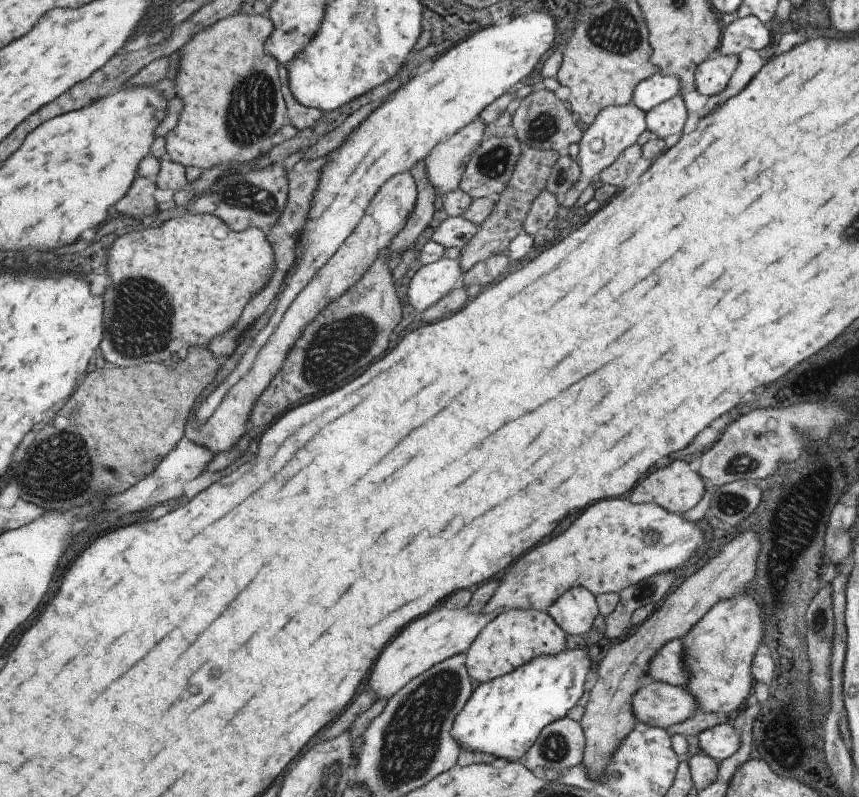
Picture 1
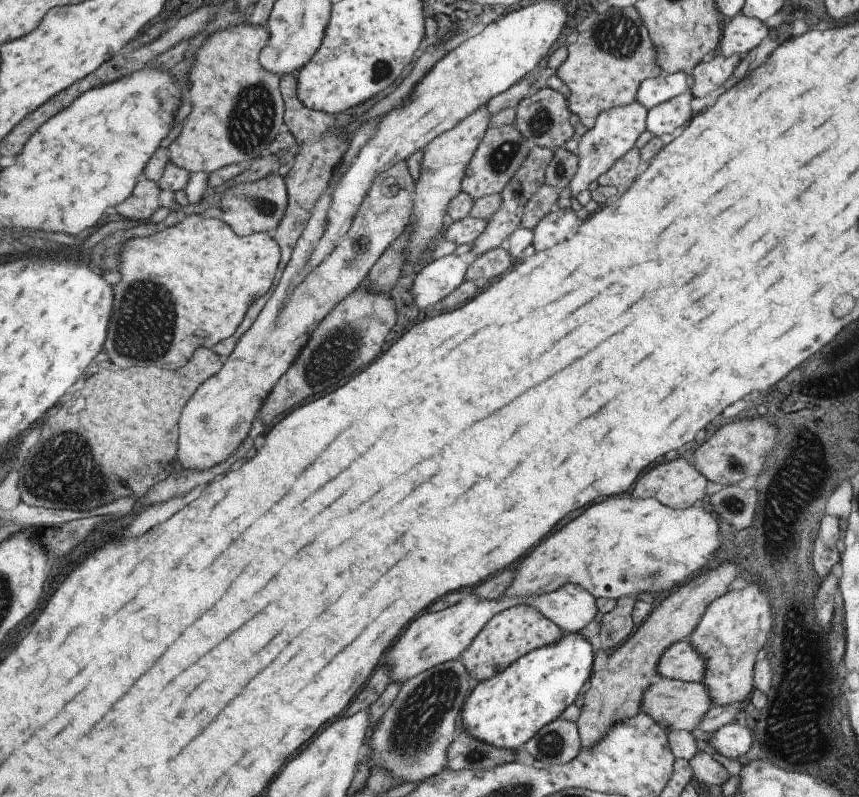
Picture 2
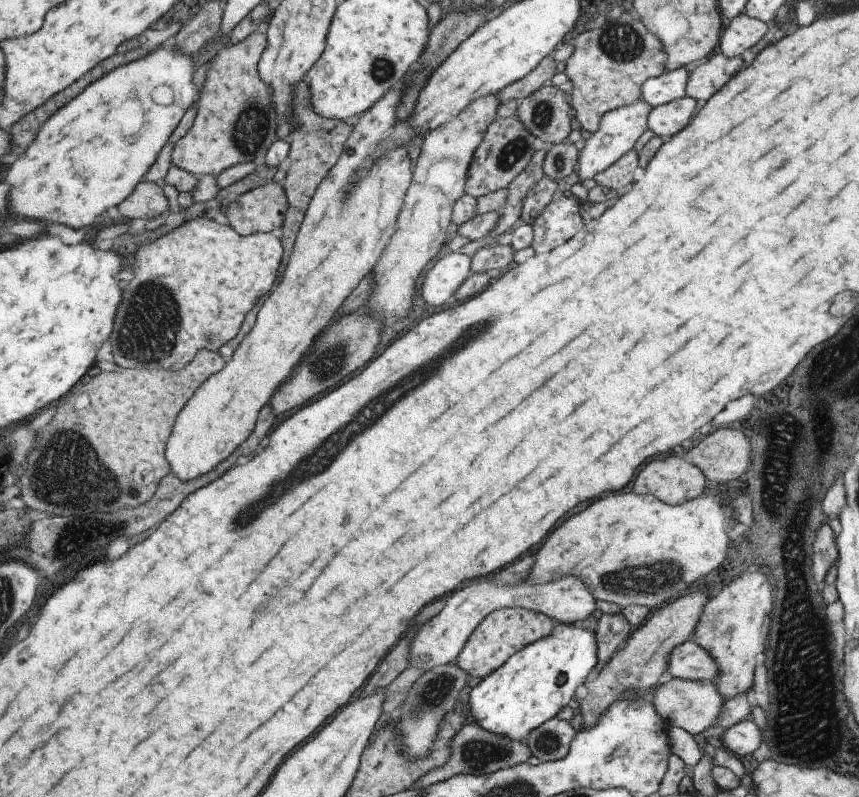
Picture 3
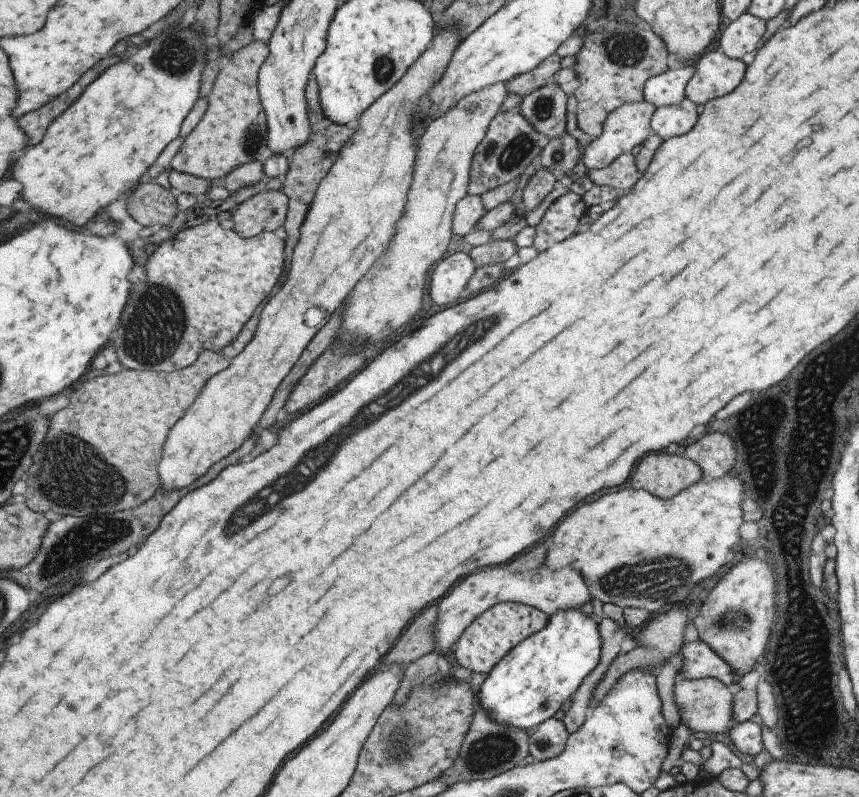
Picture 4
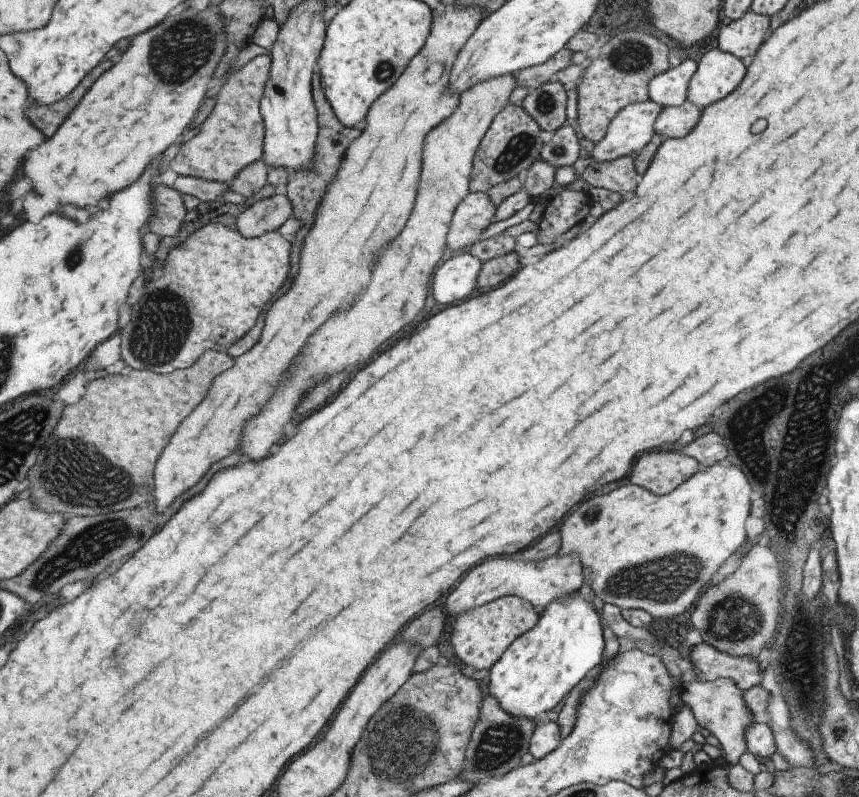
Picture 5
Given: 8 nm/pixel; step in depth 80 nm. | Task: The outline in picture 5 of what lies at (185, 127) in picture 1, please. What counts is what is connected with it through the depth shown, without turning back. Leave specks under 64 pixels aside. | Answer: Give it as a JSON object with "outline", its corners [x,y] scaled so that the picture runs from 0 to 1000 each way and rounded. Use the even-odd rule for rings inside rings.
{"outline":[[[299,68],[263,98],[248,122],[250,130],[231,158],[229,168],[212,181],[198,202],[199,213],[206,220],[264,231],[282,211],[305,199],[307,158],[302,124],[313,84],[313,68]]]}

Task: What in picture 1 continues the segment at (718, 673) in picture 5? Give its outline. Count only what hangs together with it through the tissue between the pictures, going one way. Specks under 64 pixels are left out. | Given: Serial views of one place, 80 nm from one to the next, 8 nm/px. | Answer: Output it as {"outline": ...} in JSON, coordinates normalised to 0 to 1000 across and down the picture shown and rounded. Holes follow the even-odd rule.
{"outline":[[[792,802],[779,803],[756,828],[752,848],[758,853],[781,859],[796,859],[803,854],[800,833],[795,828],[795,808]]]}

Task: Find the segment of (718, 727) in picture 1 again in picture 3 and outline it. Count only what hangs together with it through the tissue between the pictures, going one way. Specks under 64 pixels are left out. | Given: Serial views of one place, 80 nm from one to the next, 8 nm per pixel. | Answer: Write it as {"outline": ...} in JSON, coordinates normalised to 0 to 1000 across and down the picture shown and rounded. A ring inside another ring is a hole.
{"outline":[[[874,902],[857,906],[842,918],[841,936],[851,946],[874,946],[886,931],[885,916]]]}

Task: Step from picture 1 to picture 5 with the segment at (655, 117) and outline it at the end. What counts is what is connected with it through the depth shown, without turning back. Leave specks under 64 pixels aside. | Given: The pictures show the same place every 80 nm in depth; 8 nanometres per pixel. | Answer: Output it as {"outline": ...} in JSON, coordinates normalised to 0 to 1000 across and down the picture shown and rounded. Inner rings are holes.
{"outline":[[[800,124],[790,133],[769,134],[760,154],[761,168],[774,173],[797,171],[814,151],[814,137]]]}

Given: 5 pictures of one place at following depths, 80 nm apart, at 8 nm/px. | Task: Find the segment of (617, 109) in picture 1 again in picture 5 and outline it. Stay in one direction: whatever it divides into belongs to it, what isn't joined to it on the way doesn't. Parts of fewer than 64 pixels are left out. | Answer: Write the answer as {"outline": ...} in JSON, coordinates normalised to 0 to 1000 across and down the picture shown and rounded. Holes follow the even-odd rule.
{"outline":[[[753,124],[722,136],[686,196],[694,205],[701,205],[746,188],[761,169],[760,154],[769,134]]]}

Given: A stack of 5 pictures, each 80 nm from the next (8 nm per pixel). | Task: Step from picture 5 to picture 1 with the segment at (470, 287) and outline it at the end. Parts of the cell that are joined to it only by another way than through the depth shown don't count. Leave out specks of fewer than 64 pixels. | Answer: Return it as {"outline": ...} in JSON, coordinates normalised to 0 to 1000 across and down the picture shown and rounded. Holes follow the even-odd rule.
{"outline":[[[511,324],[491,332],[474,356],[474,379],[482,389],[495,389],[537,355],[537,336],[532,325]]]}

